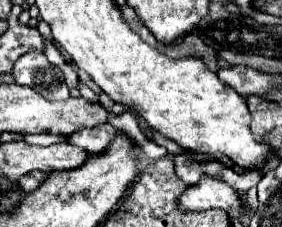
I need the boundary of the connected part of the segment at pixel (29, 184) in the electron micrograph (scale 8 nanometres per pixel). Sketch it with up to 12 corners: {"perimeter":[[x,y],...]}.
{"perimeter":[[32,171],[20,179],[20,187],[26,193],[40,187],[42,171]]}

